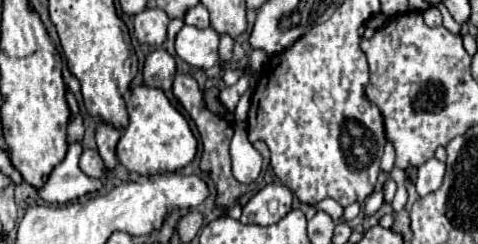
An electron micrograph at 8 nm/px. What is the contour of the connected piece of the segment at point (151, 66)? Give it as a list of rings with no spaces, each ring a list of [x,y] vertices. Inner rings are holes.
[[[154,50],[146,56],[146,64],[144,64],[146,86],[170,90],[174,74],[176,74],[176,64],[166,50]]]

